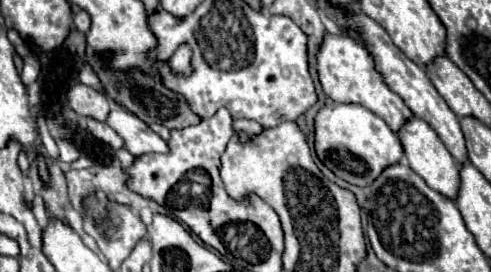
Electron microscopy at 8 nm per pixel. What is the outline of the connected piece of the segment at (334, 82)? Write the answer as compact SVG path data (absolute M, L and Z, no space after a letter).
M326 33L326 37L322 39L322 43L318 47L316 73L318 73L324 93L330 99L334 99L336 103L364 105L366 109L370 109L372 113L382 117L392 131L398 131L404 125L404 121L408 121L412 117L412 111L404 105L404 101L394 91L388 89L388 85L384 83L380 73L374 69L374 61L372 61L370 53L364 47L360 47L356 41L352 41L350 37Z

